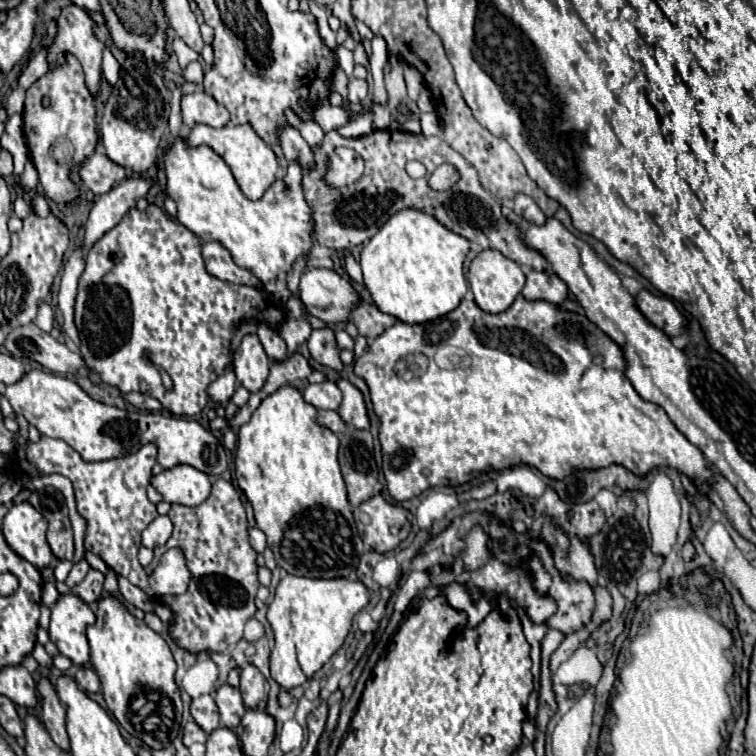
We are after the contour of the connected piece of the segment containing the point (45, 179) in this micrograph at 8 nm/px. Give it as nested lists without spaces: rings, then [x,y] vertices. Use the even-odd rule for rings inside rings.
[[[64,53],[64,63],[56,69],[50,69],[26,91],[22,119],[24,141],[30,159],[38,171],[38,179],[44,193],[56,203],[74,203],[80,197],[80,191],[78,185],[70,179],[70,172],[72,167],[84,163],[96,151],[100,135],[96,131],[94,95],[88,91],[84,83],[82,65],[72,53]],[[44,97],[50,99],[48,107],[42,105]]]

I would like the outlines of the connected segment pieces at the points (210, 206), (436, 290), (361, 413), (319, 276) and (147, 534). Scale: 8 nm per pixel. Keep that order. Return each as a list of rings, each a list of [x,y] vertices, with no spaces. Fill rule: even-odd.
[[[180,137],[180,139],[176,139],[176,143],[172,145],[168,155],[160,155],[160,161],[166,167],[166,177],[168,177],[166,191],[178,205],[178,215],[176,215],[178,221],[184,227],[188,227],[196,237],[200,237],[202,241],[218,241],[222,247],[226,247],[230,251],[234,263],[238,267],[252,271],[264,285],[276,283],[276,297],[280,297],[280,301],[286,303],[292,297],[292,293],[286,285],[286,275],[298,257],[310,255],[310,249],[314,245],[314,219],[312,219],[312,211],[304,199],[302,171],[296,165],[290,165],[288,173],[286,173],[286,185],[284,185],[284,179],[278,183],[272,183],[272,187],[260,199],[252,201],[252,199],[246,199],[246,195],[240,191],[240,187],[236,187],[230,167],[218,165],[218,163],[224,163],[224,159],[206,145],[188,149],[188,145],[184,145],[184,139]]]
[[[406,207],[406,209],[396,211],[378,229],[378,233],[364,245],[362,255],[360,255],[364,285],[368,287],[372,299],[380,311],[390,313],[404,323],[426,323],[426,321],[432,321],[440,315],[450,313],[462,301],[462,297],[468,289],[466,277],[462,273],[462,263],[464,263],[468,251],[470,251],[468,239],[452,233],[434,215],[430,215],[422,209]]]
[[[338,379],[338,387],[344,395],[344,401],[338,409],[338,415],[356,429],[368,429],[370,427],[370,417],[368,417],[366,403],[364,403],[364,397],[362,397],[360,389],[356,389],[348,379]]]
[[[308,269],[300,277],[300,299],[306,311],[328,325],[350,321],[352,309],[362,301],[354,285],[330,269]]]
[[[158,515],[144,531],[142,531],[142,545],[148,549],[160,547],[172,535],[172,521],[166,515]]]

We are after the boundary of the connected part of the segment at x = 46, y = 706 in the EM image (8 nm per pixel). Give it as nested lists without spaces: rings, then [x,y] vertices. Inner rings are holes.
[[[40,677],[36,683],[36,691],[40,695],[40,705],[42,705],[42,723],[50,731],[50,737],[54,739],[54,743],[60,749],[68,751],[68,733],[64,733],[64,707],[56,697],[56,691],[50,679]]]

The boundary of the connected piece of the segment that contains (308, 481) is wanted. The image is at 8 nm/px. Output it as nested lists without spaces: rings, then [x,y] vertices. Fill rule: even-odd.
[[[282,385],[262,399],[250,421],[238,431],[236,481],[254,507],[256,527],[264,531],[276,563],[300,577],[352,577],[360,559],[362,541],[354,523],[352,507],[346,497],[346,485],[338,465],[338,437],[316,421],[316,407],[302,399],[300,389]]]

